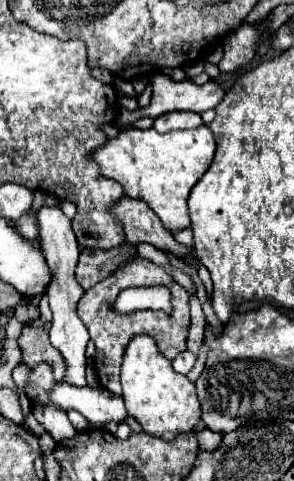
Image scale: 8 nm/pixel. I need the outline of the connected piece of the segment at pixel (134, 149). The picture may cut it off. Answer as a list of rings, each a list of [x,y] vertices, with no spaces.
[[[206,124],[192,130],[172,130],[166,134],[160,134],[154,128],[130,128],[120,132],[116,138],[110,138],[102,148],[94,150],[92,158],[100,164],[106,178],[118,180],[130,198],[142,198],[170,232],[178,232],[190,228],[188,194],[208,170],[214,150],[216,140]]]

